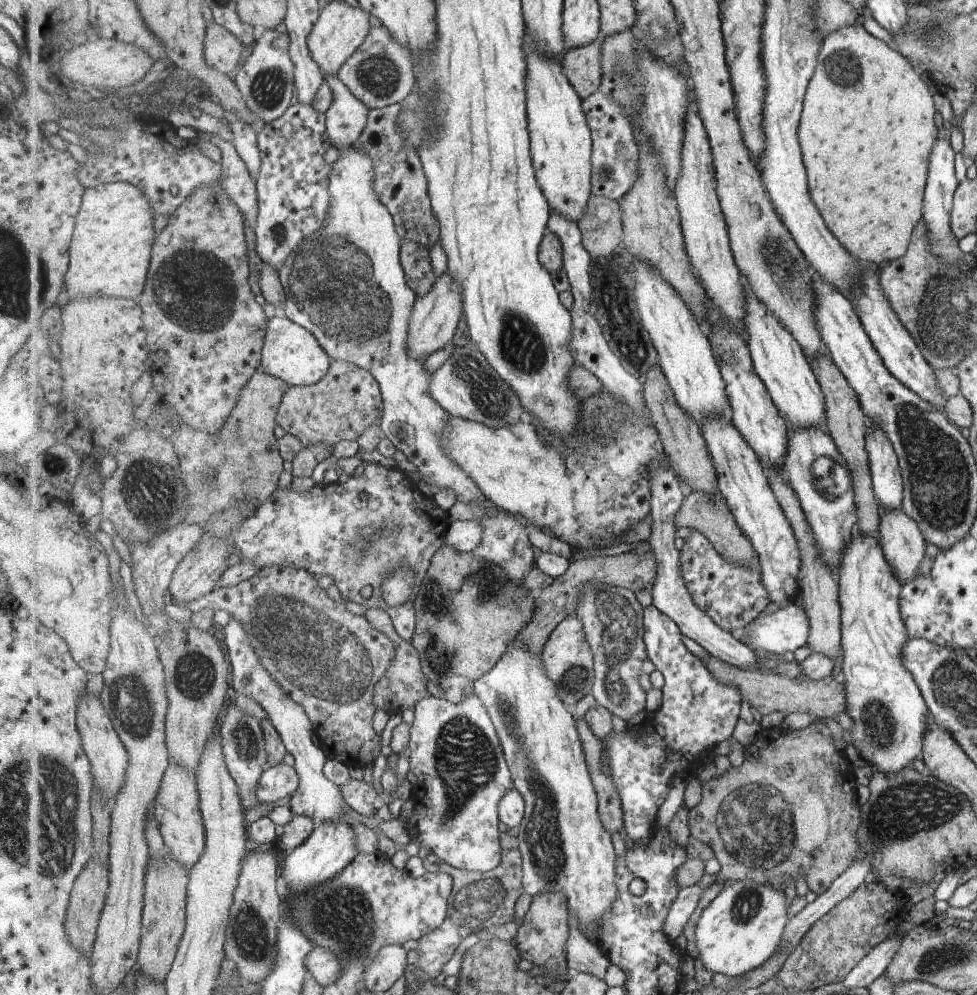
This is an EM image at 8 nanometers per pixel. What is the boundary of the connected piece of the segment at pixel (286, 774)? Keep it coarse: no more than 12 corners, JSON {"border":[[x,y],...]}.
{"border":[[295,764],[269,767],[259,784],[261,803],[279,802],[297,792]]}

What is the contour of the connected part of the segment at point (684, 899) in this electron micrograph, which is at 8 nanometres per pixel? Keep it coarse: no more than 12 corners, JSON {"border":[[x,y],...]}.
{"border":[[681,888],[664,926],[675,940],[698,909],[704,890]]}

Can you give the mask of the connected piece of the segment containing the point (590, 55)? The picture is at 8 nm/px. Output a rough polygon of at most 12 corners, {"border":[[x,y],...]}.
{"border":[[602,39],[565,52],[565,74],[585,100],[600,90]]}

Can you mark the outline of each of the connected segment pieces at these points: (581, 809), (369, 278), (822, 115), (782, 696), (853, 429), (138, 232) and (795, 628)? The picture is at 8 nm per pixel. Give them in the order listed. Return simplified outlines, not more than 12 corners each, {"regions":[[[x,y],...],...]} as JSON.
{"regions":[[[513,641],[474,682],[526,802],[524,890],[618,895],[578,721]],[[337,150],[283,314],[377,377],[379,429],[426,484],[495,504],[445,448],[410,359],[419,296],[376,164]],[[860,23],[825,38],[799,138],[861,262],[919,224],[933,100]],[[711,658],[706,667],[761,714],[848,712],[833,676],[746,671]],[[829,351],[813,370],[826,428],[852,472],[861,534],[878,540],[869,417]],[[137,185],[87,189],[71,298],[143,294],[161,225]],[[801,603],[757,618],[741,642],[780,659],[808,644],[812,624]]]}

